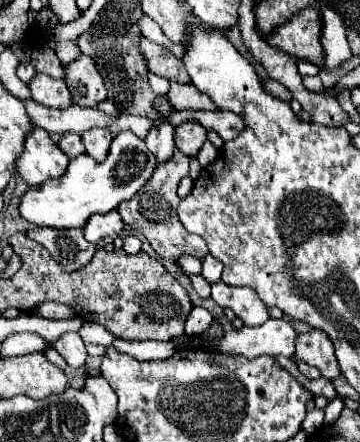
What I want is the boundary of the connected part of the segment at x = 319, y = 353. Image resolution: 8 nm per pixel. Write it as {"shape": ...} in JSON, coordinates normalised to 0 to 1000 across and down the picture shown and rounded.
{"shape":[[[867,744],[861,753],[828,758],[822,776],[828,776],[822,808],[856,826],[883,830],[894,853],[922,862],[922,857],[939,857],[950,848],[944,830],[933,821],[933,808],[928,808],[928,785],[900,749]]]}

